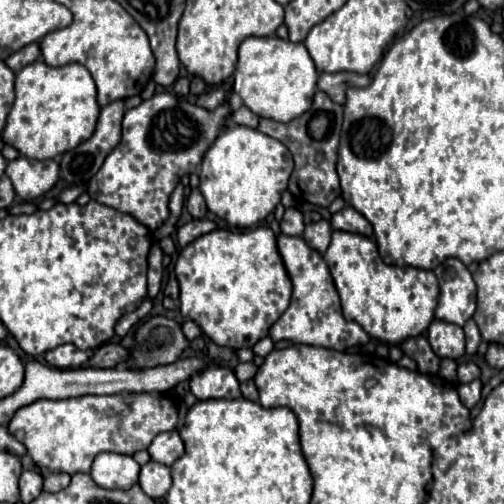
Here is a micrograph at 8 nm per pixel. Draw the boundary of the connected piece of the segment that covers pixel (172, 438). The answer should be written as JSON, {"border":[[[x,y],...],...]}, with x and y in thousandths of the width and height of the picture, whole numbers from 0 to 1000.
{"border":[[[349,853],[345,857],[321,857],[302,873],[294,897],[298,897],[306,917],[337,925],[345,913],[353,913],[365,901],[365,881],[361,881],[357,861]]]}

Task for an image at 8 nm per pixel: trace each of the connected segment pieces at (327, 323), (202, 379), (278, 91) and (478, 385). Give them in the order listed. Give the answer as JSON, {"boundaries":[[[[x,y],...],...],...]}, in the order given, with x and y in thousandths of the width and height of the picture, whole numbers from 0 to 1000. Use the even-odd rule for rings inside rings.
{"boundaries":[[[[552,468],[552,492],[560,504],[560,516],[567,524],[571,548],[579,552],[579,599],[571,615],[556,627],[556,635],[536,651],[540,675],[579,675],[587,683],[611,683],[611,687],[643,687],[659,694],[687,694],[698,687],[718,687],[734,675],[734,667],[706,643],[690,639],[679,627],[675,591],[663,571],[663,556],[655,548],[651,528],[643,524],[639,508],[619,496],[599,472]]],[[[413,730],[397,746],[381,746],[377,778],[393,794],[417,790],[476,790],[476,758],[456,730]]],[[[496,71],[476,87],[472,131],[464,143],[464,183],[504,226],[552,242],[571,242],[603,226],[619,210],[627,163],[631,143],[599,83],[583,87],[552,71]]],[[[940,754],[937,762],[913,762],[909,770],[909,782],[913,782],[913,794],[925,810],[937,810],[952,798],[952,782],[956,782],[956,758],[952,754]]]]}

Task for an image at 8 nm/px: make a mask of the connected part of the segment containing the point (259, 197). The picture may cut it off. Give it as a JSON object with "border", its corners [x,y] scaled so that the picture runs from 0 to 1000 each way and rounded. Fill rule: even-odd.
{"border":[[[456,246],[405,306],[397,333],[397,381],[413,417],[433,433],[448,437],[456,448],[500,452],[548,413],[571,369],[579,337],[579,306],[560,282],[520,266],[516,258]]]}

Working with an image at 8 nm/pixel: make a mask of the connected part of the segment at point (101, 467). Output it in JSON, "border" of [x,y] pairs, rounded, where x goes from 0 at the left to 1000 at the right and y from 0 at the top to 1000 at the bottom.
{"border":[[[202,897],[183,921],[183,952],[198,968],[258,972],[274,956],[278,921],[262,905],[238,905],[226,897]]]}

